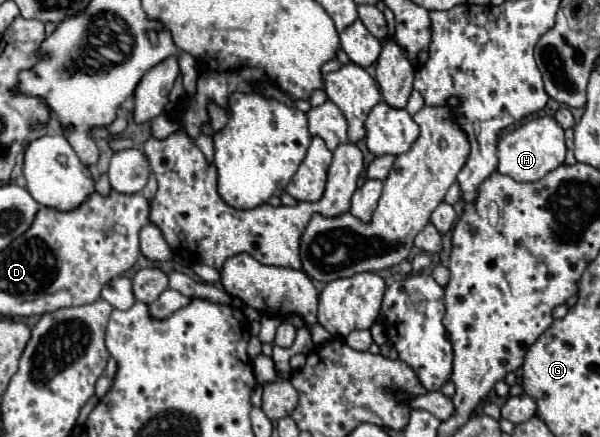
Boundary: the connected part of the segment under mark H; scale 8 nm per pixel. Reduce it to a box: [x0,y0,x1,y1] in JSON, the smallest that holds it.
[498,116,564,182]

